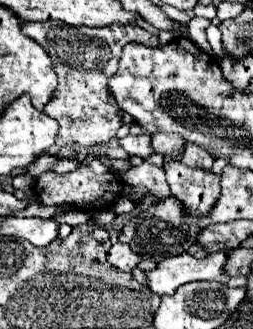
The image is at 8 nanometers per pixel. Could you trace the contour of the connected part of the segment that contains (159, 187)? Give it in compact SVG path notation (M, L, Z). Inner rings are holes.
M144 161L138 167L130 167L122 175L122 181L126 185L140 185L140 187L148 189L148 193L156 195L158 199L170 197L170 189L168 189L168 183L166 183L166 177L164 177L164 169L150 165L148 161Z

